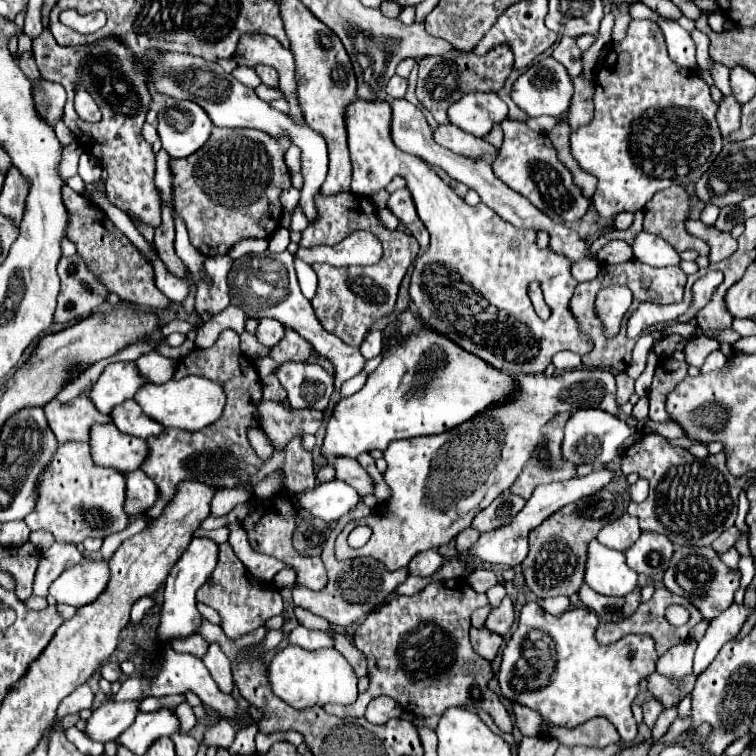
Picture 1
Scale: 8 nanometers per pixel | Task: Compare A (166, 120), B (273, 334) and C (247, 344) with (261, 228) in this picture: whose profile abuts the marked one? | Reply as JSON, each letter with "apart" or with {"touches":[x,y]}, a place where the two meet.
{"A":{"touches":[195,150]},"B":"apart","C":"apart"}

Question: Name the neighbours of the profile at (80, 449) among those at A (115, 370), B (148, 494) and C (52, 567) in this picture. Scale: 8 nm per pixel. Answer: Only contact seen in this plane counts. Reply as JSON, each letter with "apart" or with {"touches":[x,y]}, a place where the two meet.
{"A":"apart","B":{"touches":[123,495]},"C":{"touches":[66,541]}}

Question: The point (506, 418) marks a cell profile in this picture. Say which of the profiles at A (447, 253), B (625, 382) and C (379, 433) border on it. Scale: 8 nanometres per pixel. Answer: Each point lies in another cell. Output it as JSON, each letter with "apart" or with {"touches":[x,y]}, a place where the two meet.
{"A":{"touches":[528,374]},"B":{"touches":[615,393]},"C":{"touches":[458,425]}}

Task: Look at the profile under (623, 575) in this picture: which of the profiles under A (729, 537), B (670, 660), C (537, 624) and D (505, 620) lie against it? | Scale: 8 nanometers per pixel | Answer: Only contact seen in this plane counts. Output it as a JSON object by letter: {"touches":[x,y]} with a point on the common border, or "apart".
{"A":"apart","B":"apart","C":"apart","D":"apart"}

